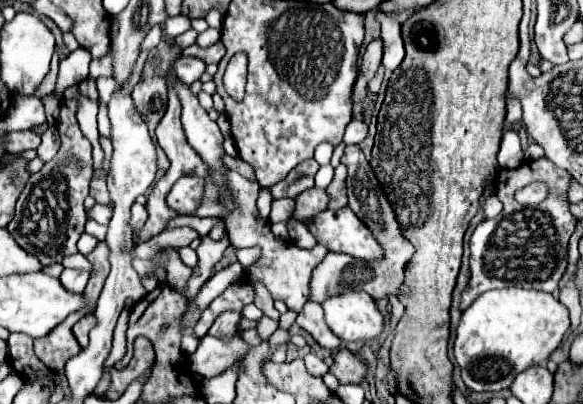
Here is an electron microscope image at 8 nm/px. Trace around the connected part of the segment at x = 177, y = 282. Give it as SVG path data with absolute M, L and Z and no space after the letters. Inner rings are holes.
M164 249L166 253L168 253L168 257L170 257L170 261L168 261L168 277L166 277L166 283L174 289L174 291L180 291L180 293L184 293L184 287L186 287L186 279L192 275L192 267L188 267L188 265L184 265L182 263L182 259L178 257L178 251L176 249Z

